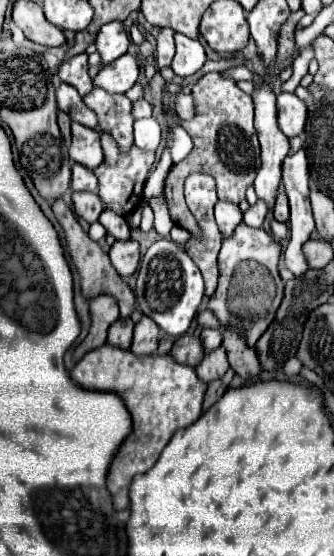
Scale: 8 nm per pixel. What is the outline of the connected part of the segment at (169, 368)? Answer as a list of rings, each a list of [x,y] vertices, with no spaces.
[[[110,344],[88,352],[74,366],[70,378],[84,390],[118,394],[132,416],[132,432],[114,454],[106,476],[106,488],[112,496],[114,510],[126,510],[130,504],[128,486],[132,478],[154,466],[176,430],[186,428],[200,418],[206,384],[198,380],[194,368],[182,364],[178,366],[172,356],[134,356],[130,350],[114,348]]]

